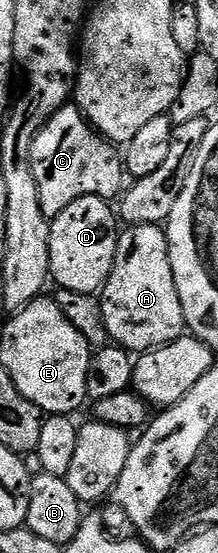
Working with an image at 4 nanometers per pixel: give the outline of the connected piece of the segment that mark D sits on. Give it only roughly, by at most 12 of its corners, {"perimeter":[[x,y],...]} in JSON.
{"perimeter":[[83,197],[50,221],[50,277],[99,294],[118,217]]}

